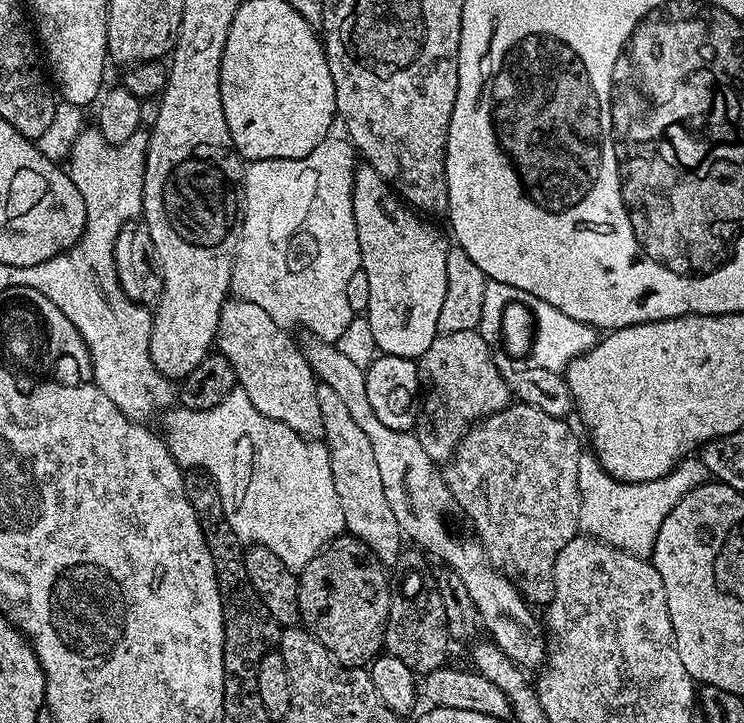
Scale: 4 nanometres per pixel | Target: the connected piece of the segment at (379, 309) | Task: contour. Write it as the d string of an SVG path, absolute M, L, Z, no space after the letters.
M366 162L356 165L352 205L358 230L360 267L370 281L370 302L366 313L368 332L383 355L416 360L423 352L430 350L430 342L434 342L438 335L438 310L442 310L442 301L446 299L449 241L444 241L443 234L434 225L427 224L424 221L427 219L421 213L405 204L382 178L382 174L378 174L378 170Z

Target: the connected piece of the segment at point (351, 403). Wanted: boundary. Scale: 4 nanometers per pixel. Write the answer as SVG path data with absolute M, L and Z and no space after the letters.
M308 338L308 341L303 341L302 347L304 356L308 359L308 364L312 368L313 376L319 383L331 386L342 397L344 405L350 409L350 415L354 417L354 422L358 422L358 426L366 434L366 438L370 438L370 446L374 450L374 459L382 477L382 490L386 490L386 502L390 502L390 510L394 510L394 518L398 518L401 533L407 539L409 536L412 539L409 541L415 547L427 553L429 557L437 556L438 559L445 560L443 563L456 571L459 578L462 578L467 593L470 594L474 606L477 607L483 631L485 633L488 631L492 635L489 636L491 643L496 644L514 663L525 670L543 668L546 659L546 632L541 621L540 624L536 621L536 616L532 613L535 611L524 599L519 587L509 577L505 576L499 568L495 568L479 540L471 535L468 535L469 537L459 536L458 533L451 532L448 529L448 511L453 511L454 501L437 461L428 457L426 450L422 450L422 442L418 442L418 438L412 432L395 432L390 430L390 426L385 426L378 419L378 414L374 414L374 409L370 407L370 398L366 398L365 369L359 368L340 349L340 346L326 340Z

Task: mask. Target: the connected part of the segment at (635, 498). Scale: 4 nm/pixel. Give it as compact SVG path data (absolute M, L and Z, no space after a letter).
M581 451L578 458L579 531L601 544L609 544L611 548L617 548L635 556L651 557L658 538L658 530L662 530L662 522L666 522L666 514L670 514L670 510L674 510L674 506L678 506L678 502L682 502L682 498L686 498L690 490L709 483L709 480L706 466L695 455L685 456L674 470L670 470L662 478L654 478L650 482L622 482L606 474L606 470L602 470L598 458L592 455L591 451Z

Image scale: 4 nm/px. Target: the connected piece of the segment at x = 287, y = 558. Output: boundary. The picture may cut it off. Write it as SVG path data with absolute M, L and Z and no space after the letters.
M233 388L218 406L210 410L190 410L173 406L163 413L162 439L181 469L203 468L218 486L222 510L230 530L242 542L259 546L278 554L293 570L305 568L336 536L345 531L342 506L334 494L334 478L330 474L328 447L312 438L300 436L290 426L274 418L266 418L254 410L254 402L239 388Z

